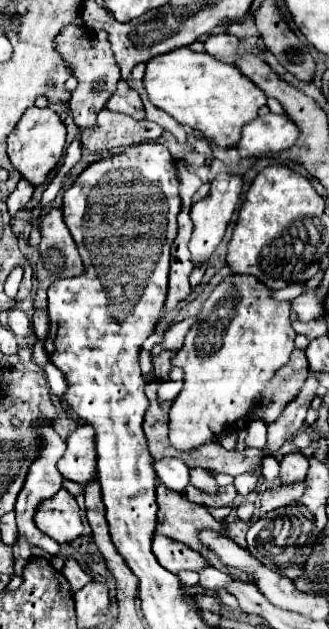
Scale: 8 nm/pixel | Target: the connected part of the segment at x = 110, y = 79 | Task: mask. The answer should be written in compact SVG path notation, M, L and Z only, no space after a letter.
M68 24L60 32L60 36L56 36L56 50L72 66L72 74L78 78L78 88L72 92L72 100L70 100L74 122L80 130L94 128L98 112L104 110L108 96L112 96L120 80L120 68L110 50L110 42L100 42L96 34L90 32L88 28L78 28L76 24Z

